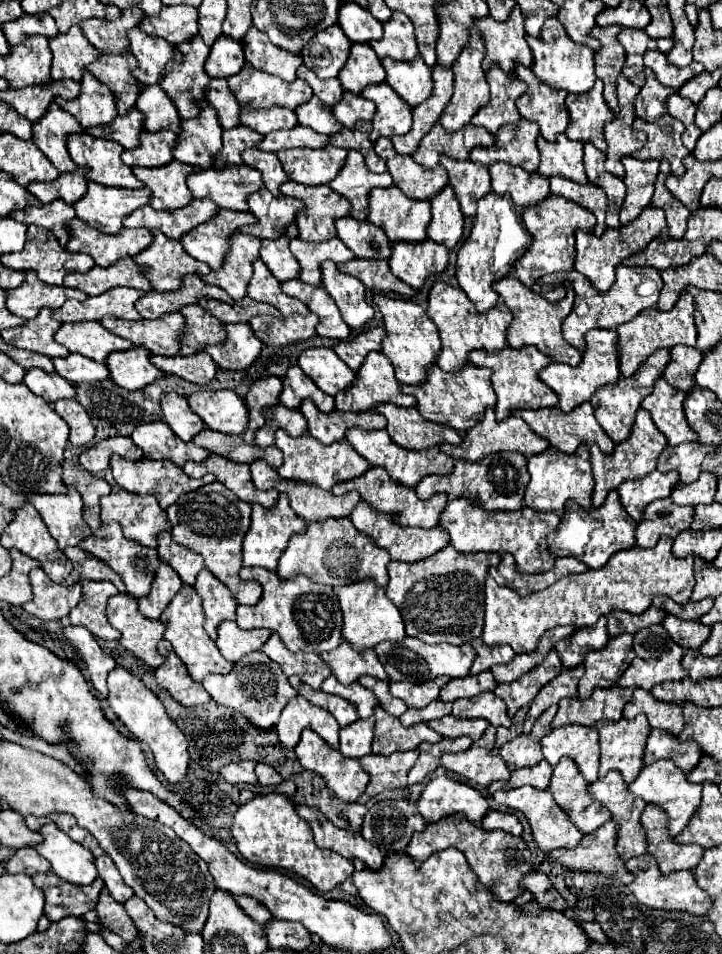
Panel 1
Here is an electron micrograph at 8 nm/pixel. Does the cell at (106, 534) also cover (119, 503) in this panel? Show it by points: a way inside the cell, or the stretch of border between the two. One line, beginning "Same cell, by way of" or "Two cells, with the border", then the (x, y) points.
Two cells, with the border (102, 523), (116, 521), (121, 524), (123, 535), (127, 539), (137, 541), (137, 543), (145, 547), (156, 549)

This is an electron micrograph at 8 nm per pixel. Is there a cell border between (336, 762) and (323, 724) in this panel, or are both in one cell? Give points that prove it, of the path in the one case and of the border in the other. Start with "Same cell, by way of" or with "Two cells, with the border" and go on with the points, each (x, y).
Two cells, with the border (294, 749), (301, 740), (302, 732), (305, 729), (312, 729), (315, 730), (331, 747), (334, 747), (335, 749), (339, 750)

